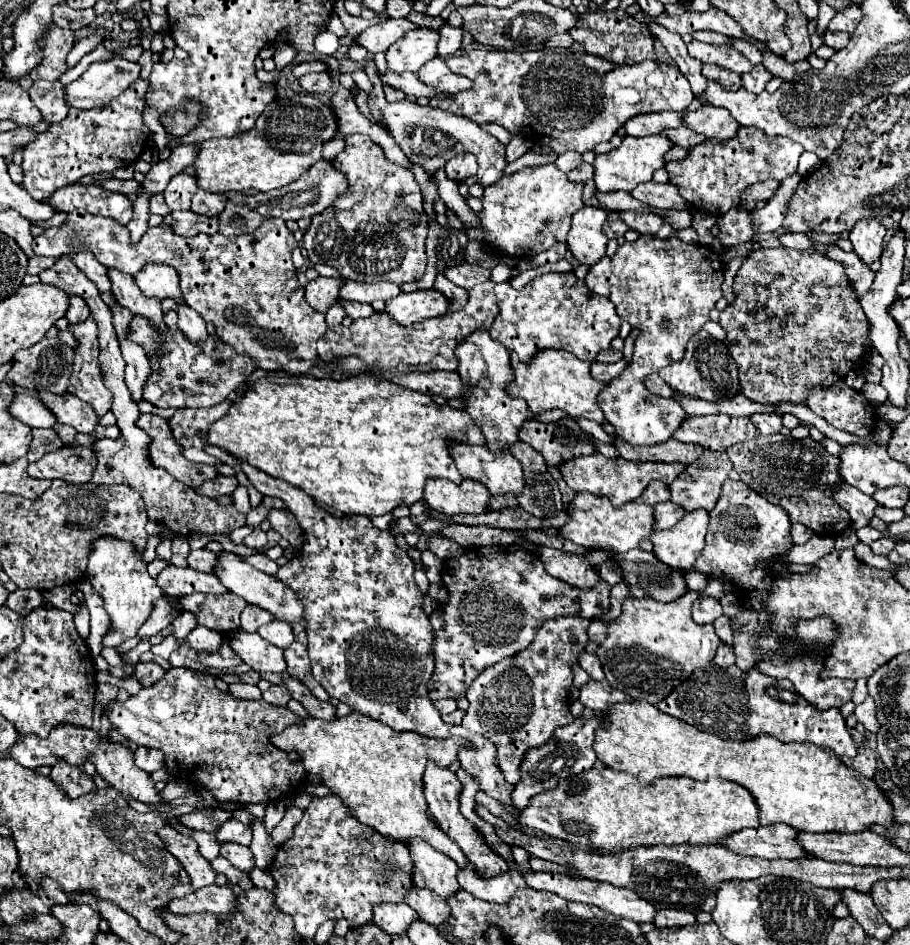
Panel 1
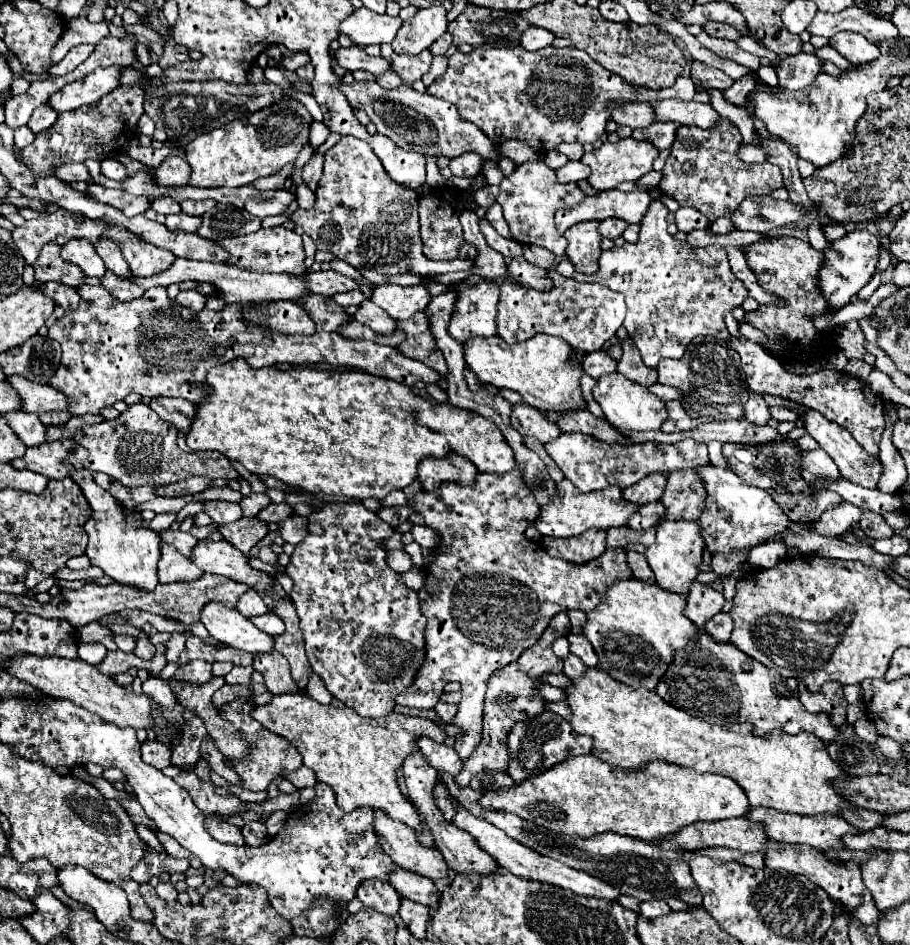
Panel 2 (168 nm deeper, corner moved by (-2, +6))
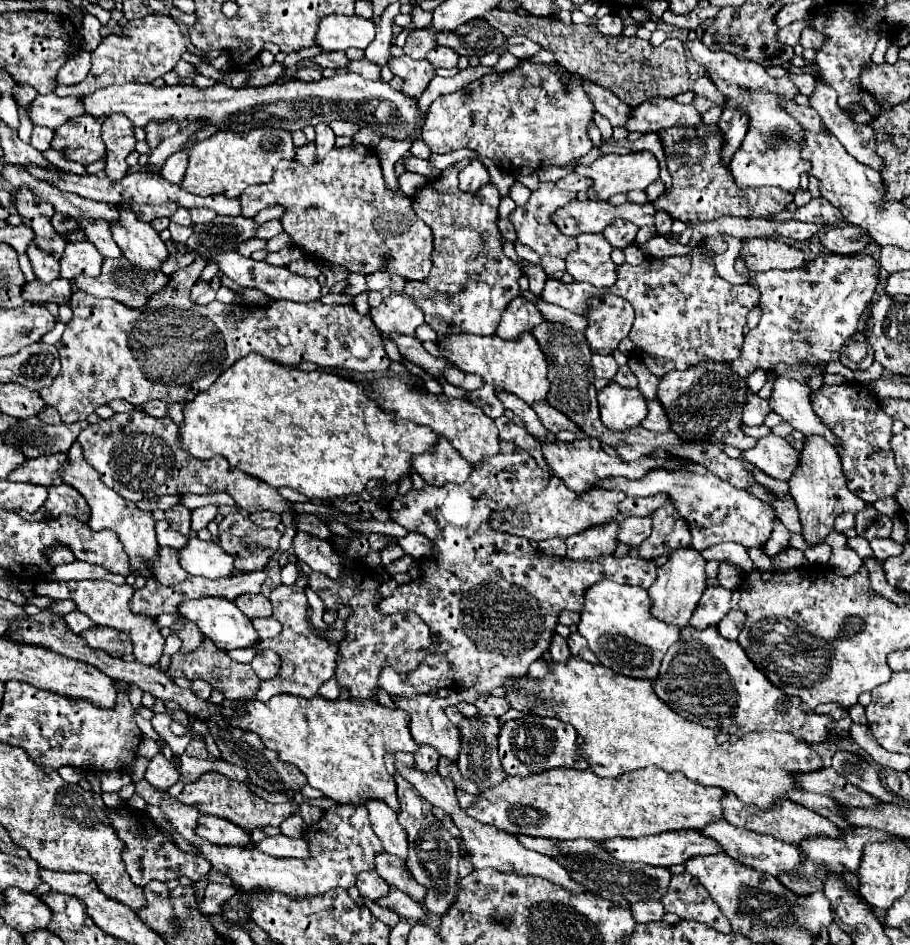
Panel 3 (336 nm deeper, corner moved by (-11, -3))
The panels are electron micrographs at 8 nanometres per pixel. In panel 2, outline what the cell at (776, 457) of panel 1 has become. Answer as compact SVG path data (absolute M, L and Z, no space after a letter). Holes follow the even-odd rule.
M785 440L785 442L771 442L763 446L735 446L735 444L723 444L723 456L727 460L727 466L743 478L749 486L757 486L771 494L771 498L777 502L777 506L787 514L791 522L807 522L811 524L821 516L823 510L837 506L839 498L813 498L809 494L809 484L801 478L799 470L795 468L795 462L799 456L797 442Z

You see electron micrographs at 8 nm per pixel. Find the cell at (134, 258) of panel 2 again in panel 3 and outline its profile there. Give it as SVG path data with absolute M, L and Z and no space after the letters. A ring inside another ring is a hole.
M120 203L118 207L122 223L112 227L112 235L124 257L146 271L160 271L162 263L170 257L164 241L148 223L136 219L132 203Z

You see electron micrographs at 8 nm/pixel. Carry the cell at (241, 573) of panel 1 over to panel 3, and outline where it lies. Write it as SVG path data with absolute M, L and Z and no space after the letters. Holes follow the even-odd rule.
M190 537L190 543L184 551L178 551L180 563L184 563L184 569L190 575L200 575L206 579L222 579L232 577L234 557L224 551L220 545L212 541L200 541L198 537Z

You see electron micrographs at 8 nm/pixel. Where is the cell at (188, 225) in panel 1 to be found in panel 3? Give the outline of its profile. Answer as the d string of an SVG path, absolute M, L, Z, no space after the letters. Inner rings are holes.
M170 223L170 233L172 233L172 239L174 241L188 241L190 235L192 235L192 227L182 227L182 225L176 225L176 223Z

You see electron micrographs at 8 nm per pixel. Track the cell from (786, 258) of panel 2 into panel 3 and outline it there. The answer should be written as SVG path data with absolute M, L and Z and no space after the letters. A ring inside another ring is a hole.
M748 239L742 243L746 267L750 271L768 271L768 269L804 269L808 257L804 251L794 249L776 239Z

